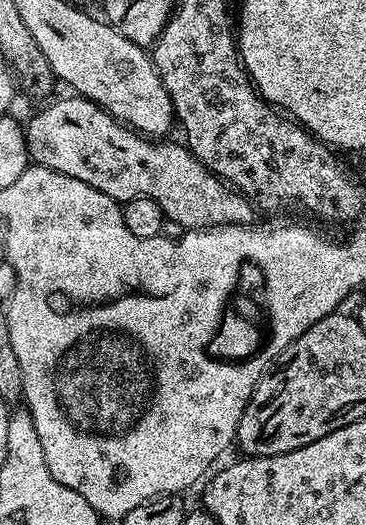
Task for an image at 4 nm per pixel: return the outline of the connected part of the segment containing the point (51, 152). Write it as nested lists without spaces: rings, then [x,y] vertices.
[[[69,96],[47,101],[43,110],[38,110],[24,126],[26,133],[26,149],[30,152],[31,163],[49,170],[59,170],[64,176],[72,176],[76,180],[84,180],[92,188],[104,192],[104,196],[112,196],[120,204],[137,198],[156,200],[160,204],[163,215],[176,221],[184,230],[211,230],[213,226],[249,226],[255,220],[256,207],[249,198],[226,185],[217,178],[200,160],[196,160],[185,145],[170,142],[171,140],[151,140],[133,130],[129,126],[115,121],[101,106],[89,102],[86,98]]]

